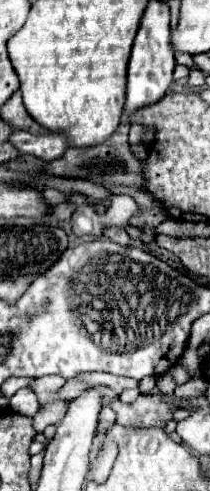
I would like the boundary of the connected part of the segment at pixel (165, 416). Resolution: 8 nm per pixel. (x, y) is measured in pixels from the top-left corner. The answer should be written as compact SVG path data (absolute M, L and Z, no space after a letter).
M139 395L133 403L121 403L113 399L111 409L117 415L117 423L135 425L135 427L165 427L167 421L173 419L173 405L165 399L155 399L155 395Z

